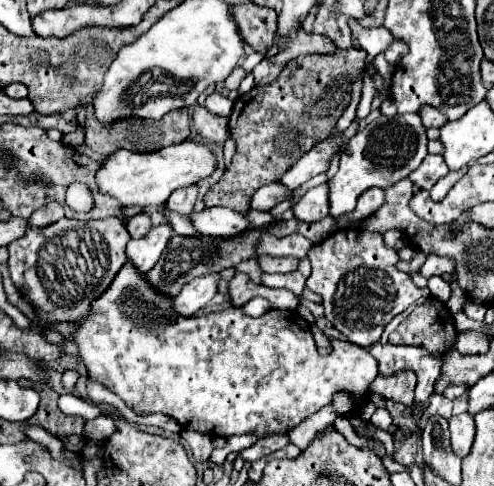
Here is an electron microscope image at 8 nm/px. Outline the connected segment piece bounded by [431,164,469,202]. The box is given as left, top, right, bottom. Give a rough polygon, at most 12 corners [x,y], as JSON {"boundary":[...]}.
{"boundary":[[469,170],[449,172],[431,190],[435,202],[443,200],[449,188]]}

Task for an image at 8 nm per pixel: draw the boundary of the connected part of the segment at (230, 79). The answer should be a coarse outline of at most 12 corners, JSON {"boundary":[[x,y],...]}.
{"boundary":[[237,66],[227,76],[225,88],[237,90],[245,70]]}

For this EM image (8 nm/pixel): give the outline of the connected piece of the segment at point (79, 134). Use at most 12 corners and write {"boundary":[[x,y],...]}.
{"boundary":[[84,129],[65,134],[61,142],[76,147],[84,143]]}

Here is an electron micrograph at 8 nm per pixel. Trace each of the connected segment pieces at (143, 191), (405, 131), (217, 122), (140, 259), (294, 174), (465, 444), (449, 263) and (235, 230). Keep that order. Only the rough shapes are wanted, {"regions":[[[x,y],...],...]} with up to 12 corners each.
{"regions":[[[197,140],[143,154],[113,152],[103,194],[151,210],[209,178],[217,160]],[[417,114],[357,132],[329,178],[329,214],[409,176],[427,156]],[[195,106],[197,132],[215,144],[229,136],[227,118]],[[153,226],[127,242],[127,260],[147,274],[161,258],[173,230]],[[335,140],[315,144],[283,174],[279,184],[295,190],[303,182],[329,170],[339,152]],[[463,412],[449,418],[451,450],[469,454],[475,420]],[[429,254],[421,266],[425,278],[455,272],[455,260]],[[223,206],[193,212],[203,236],[237,238],[255,228],[243,212]]]}

